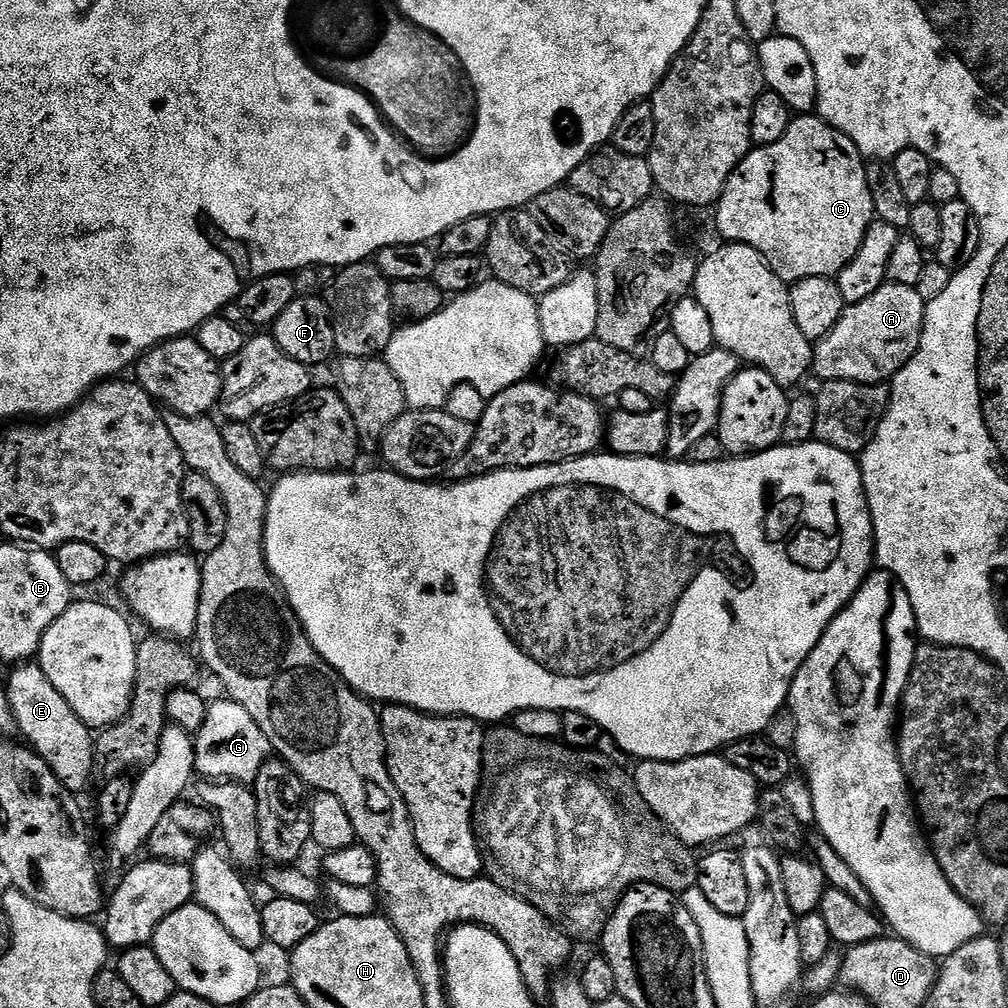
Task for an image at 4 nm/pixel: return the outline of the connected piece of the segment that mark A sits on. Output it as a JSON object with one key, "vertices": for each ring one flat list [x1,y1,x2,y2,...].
{"vertices":[[885,282,881,288,874,290,874,294,870,294,870,298,857,304,847,305,842,318,838,318,834,330,830,330,830,334,823,336,813,347,811,375,813,377,816,375,817,381,820,382,849,380,859,384,882,384,891,381,892,377,898,374,898,370,902,370,918,350,924,333,925,307,926,302,918,294,916,287]]}

